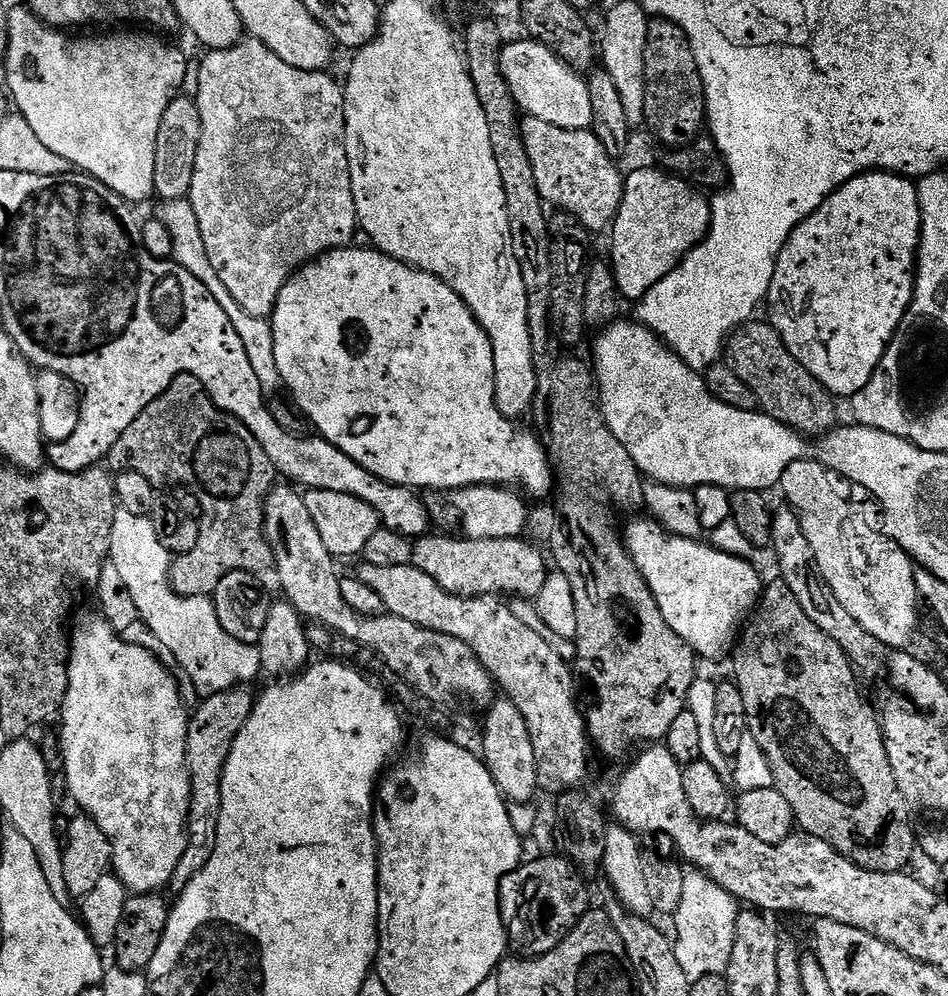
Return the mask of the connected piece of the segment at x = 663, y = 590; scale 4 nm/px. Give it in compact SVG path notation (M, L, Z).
M651 518L630 521L628 529L623 529L622 539L646 586L650 586L658 602L658 610L662 610L662 618L666 618L666 626L670 626L670 630L674 630L678 638L686 641L701 661L727 661L733 655L746 621L760 602L762 583L760 584L760 576L756 573L755 566L751 564L753 561L726 554L713 548L708 542L675 536Z

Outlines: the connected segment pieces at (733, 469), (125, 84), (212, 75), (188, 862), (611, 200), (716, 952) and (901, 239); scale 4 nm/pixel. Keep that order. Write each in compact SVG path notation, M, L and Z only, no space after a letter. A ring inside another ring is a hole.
M624 318L609 324L596 340L596 364L594 375L598 385L600 413L604 415L610 434L626 446L630 458L638 470L651 481L671 488L695 490L706 486L718 486L741 492L754 490L767 493L768 488L779 485L786 466L805 459L805 437L782 422L770 418L759 410L738 410L726 406L706 386L703 375L691 368L686 361L672 351L660 337L655 336L639 322L627 324Z
M13 7L8 13L8 59L6 61L8 85L6 85L6 88L10 93L10 100L15 111L24 116L26 122L30 122L30 130L34 130L34 134L38 134L38 139L48 149L54 150L54 154L62 154L62 158L66 158L66 162L73 169L83 172L85 176L93 176L95 180L102 182L111 192L118 194L129 205L135 206L135 204L142 203L143 200L153 199L156 191L154 170L156 169L158 126L162 122L162 114L166 114L166 106L170 106L170 102L175 100L180 92L189 57L187 55L183 56L174 45L167 44L164 40L159 40L159 38L164 39L159 35L139 36L136 33L139 31L124 31L128 32L120 32L117 36L92 36L89 40L75 40L72 37L75 35L65 34L63 31L49 28L44 21L33 14L31 7Z
M251 38L241 39L239 44L226 50L212 50L208 57L200 60L201 73L198 81L198 94L195 98L198 114L202 118L202 138L198 154L194 158L194 178L187 199L192 201L194 214L198 214L198 227L202 230L202 242L206 242L206 254L214 274L222 278L222 286L230 290L230 298L259 320L271 317L278 302L282 286L305 264L313 261L335 248L346 248L353 243L358 231L354 190L350 182L350 162L346 158L346 138L344 137L344 90L343 87L328 77L327 71L307 72L294 66L286 66L278 54L274 54L262 42Z
M247 687L231 688L225 692L213 692L207 697L208 700L197 712L191 713L188 722L188 737L186 738L186 762L188 763L188 774L190 776L190 810L188 811L188 848L182 854L182 862L178 862L178 870L174 870L170 885L173 893L179 894L210 862L212 857L212 847L216 845L216 831L218 830L218 814L222 806L222 794L220 793L220 783L224 773L224 764L228 760L228 755L232 749L234 738L246 726L246 718L250 718L252 705L254 703L253 693L248 693Z
M524 116L520 122L520 133L524 139L526 154L530 156L530 167L534 170L534 182L538 186L538 194L542 197L545 205L553 209L568 212L577 216L584 223L589 233L595 234L609 227L616 219L620 203L624 197L625 177L620 176L616 169L617 161L603 148L592 130L566 130L562 126L550 126L550 122L542 122L542 118Z
M699 870L685 871L682 882L682 906L674 913L676 936L674 947L678 966L688 980L706 978L710 974L725 975L730 966L730 954L734 954L736 923L742 908L735 896L731 896L718 882L714 882Z
M863 172L843 184L837 192L826 197L818 211L810 214L792 231L776 259L774 278L770 282L770 290L766 297L769 316L767 319L782 338L786 350L790 350L790 354L794 354L794 358L798 358L798 362L802 362L802 366L806 366L806 370L810 370L810 374L814 374L814 378L822 382L822 386L827 392L831 392L833 397L854 397L872 381L876 367L882 362L888 343L896 337L896 332L912 301L912 295L916 293L916 266L920 251L920 203L916 189L917 185L907 176L898 176L894 172Z

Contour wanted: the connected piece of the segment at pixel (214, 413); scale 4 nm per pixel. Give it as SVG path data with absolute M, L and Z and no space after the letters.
M179 376L170 386L114 442L106 461L113 473L133 472L142 474L158 490L187 490L193 492L200 503L198 519L200 533L198 546L172 561L172 573L168 581L178 594L183 596L211 597L218 582L231 571L246 571L263 574L273 567L272 551L264 533L264 499L278 480L276 467L266 458L266 450L258 446L254 434L242 426L235 416L226 414L212 405L212 399L204 392L202 382L193 376Z

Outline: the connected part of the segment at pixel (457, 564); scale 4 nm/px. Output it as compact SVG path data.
M429 534L415 537L412 546L412 564L422 574L434 578L442 590L455 596L474 598L503 594L508 598L535 598L542 590L550 571L549 561L524 538L494 538L469 540L456 534Z

